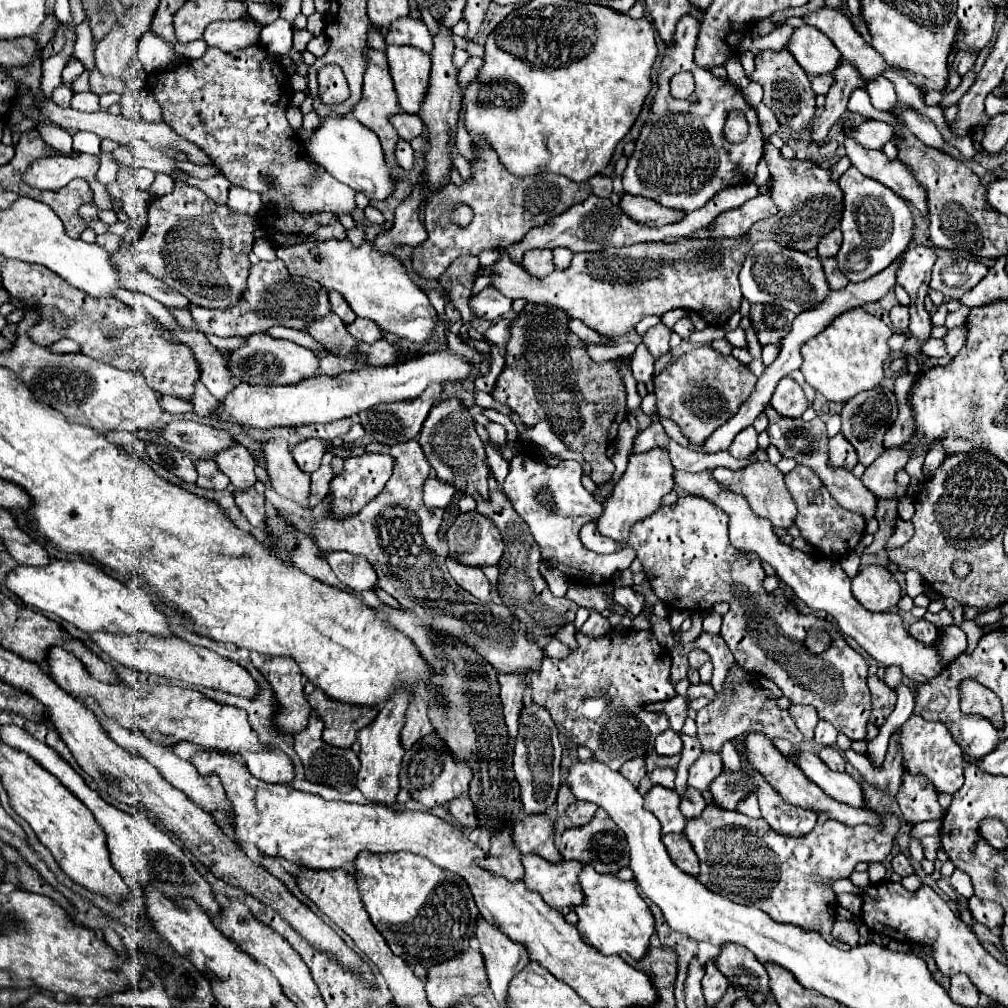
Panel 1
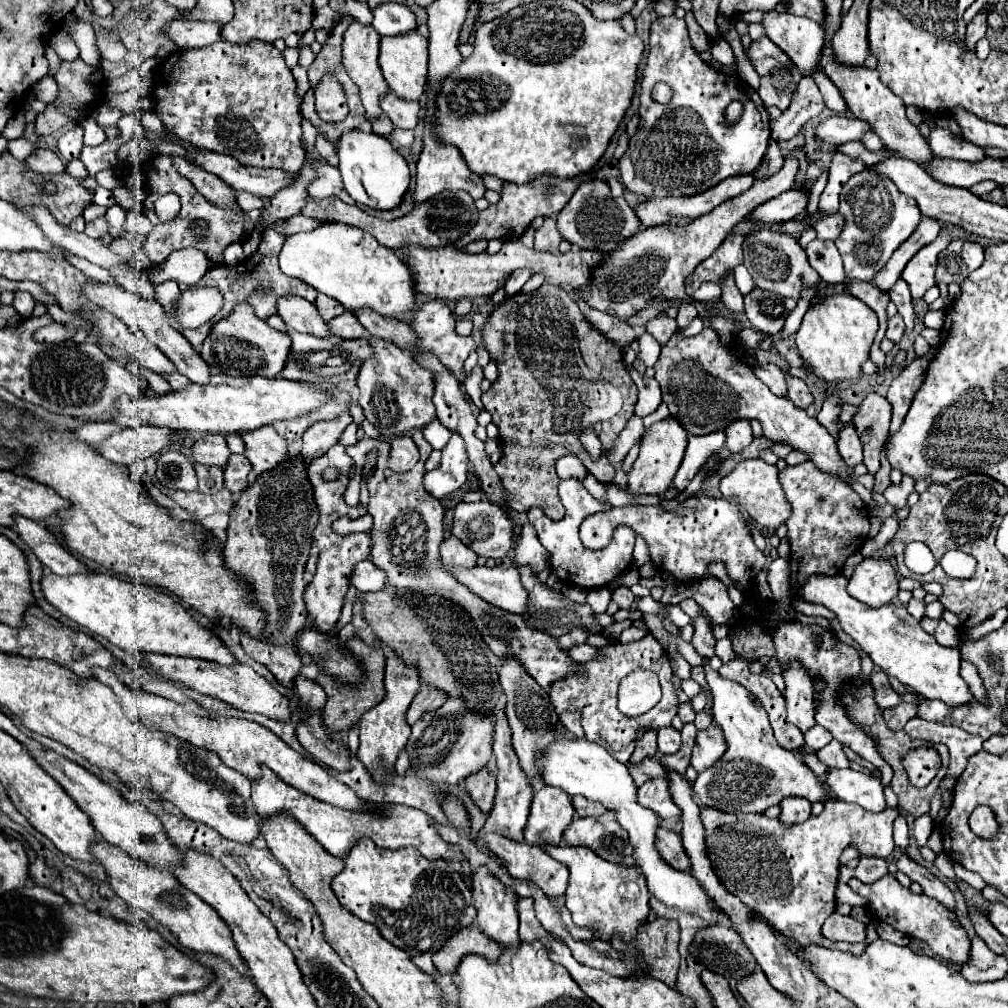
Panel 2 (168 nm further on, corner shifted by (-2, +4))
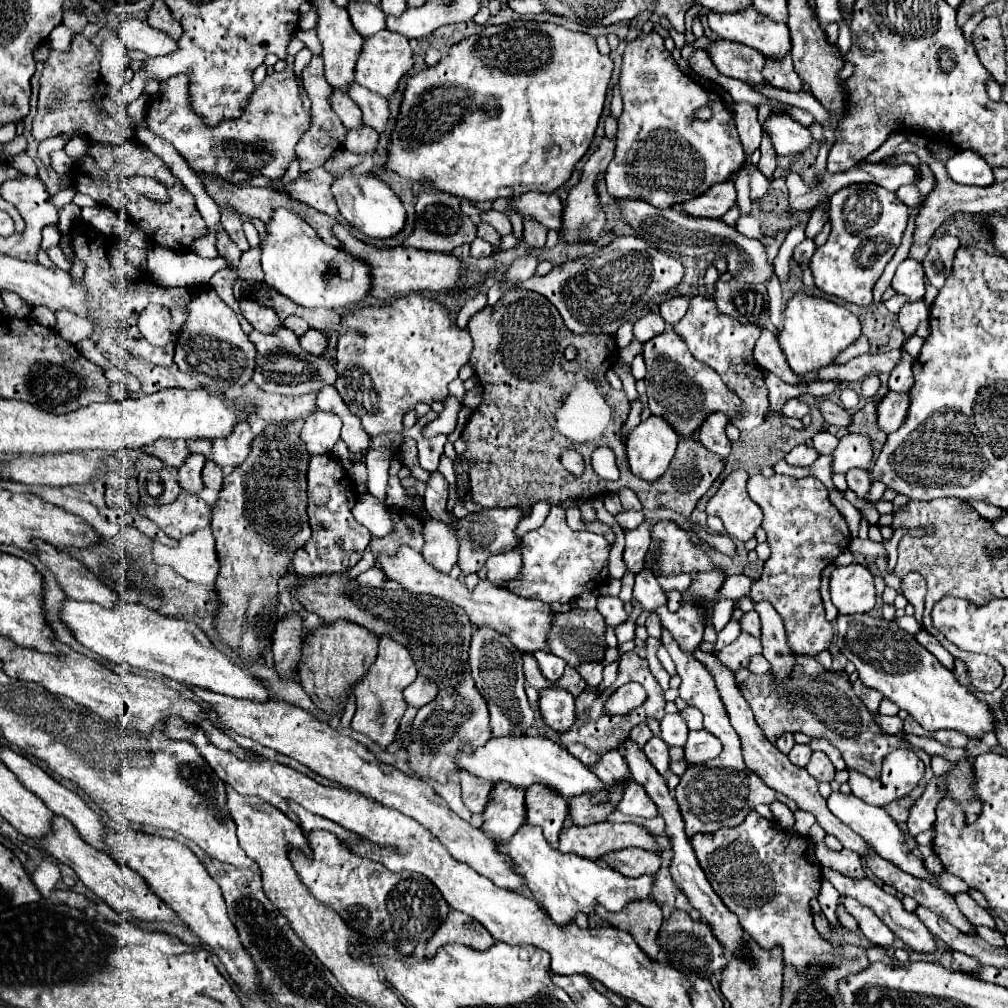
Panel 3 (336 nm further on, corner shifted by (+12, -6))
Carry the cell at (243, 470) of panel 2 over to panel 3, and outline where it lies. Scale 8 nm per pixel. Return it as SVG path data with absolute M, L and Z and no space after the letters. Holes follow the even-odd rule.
M210 459L206 461L204 469L202 469L202 479L204 479L204 485L206 487L212 487L216 491L222 489L222 477L224 477L224 471L222 467L218 467L216 463L212 463Z

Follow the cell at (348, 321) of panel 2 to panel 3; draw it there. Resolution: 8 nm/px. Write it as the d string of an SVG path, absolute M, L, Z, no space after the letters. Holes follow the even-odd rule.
M310 329L300 337L300 347L310 355L322 355L322 351L326 349L326 339L324 335L320 335L320 331Z

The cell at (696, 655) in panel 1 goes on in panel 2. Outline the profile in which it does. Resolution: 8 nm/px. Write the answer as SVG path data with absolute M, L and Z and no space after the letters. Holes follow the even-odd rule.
M696 617L692 621L694 625L694 637L692 637L692 645L694 645L694 651L706 659L710 659L714 655L714 635L712 635L712 629L708 625L708 619L706 617Z

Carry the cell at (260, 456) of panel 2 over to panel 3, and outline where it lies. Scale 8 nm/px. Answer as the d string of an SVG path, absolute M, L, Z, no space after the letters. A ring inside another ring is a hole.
M236 423L236 431L224 439L212 439L212 451L210 459L218 463L224 471L230 471L238 467L250 453L250 441L254 439L254 433L250 431L250 425Z

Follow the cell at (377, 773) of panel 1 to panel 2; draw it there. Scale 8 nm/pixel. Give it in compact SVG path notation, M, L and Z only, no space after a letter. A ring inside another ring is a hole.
M388 655L386 661L386 677L384 677L384 687L386 687L386 697L382 703L372 707L362 715L362 721L358 723L360 729L360 749L358 749L358 759L364 763L368 773L374 777L378 783L386 783L394 779L394 765L398 753L406 747L406 741L410 737L410 725L406 723L406 709L412 703L414 695L418 693L420 679L414 669L408 669L404 661L398 655Z

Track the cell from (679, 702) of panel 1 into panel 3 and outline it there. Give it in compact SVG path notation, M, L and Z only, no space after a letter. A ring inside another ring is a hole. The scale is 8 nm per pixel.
M680 713L664 715L664 719L660 719L660 737L670 747L684 747L688 739L688 727Z

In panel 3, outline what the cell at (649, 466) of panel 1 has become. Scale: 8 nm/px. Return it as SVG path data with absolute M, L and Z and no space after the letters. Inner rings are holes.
M650 415L626 437L628 463L632 473L646 481L660 479L676 453L678 441L680 435L676 435L666 419Z

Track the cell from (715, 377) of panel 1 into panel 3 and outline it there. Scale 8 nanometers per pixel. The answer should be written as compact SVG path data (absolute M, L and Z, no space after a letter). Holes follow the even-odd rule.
M672 329L644 343L642 357L648 371L644 379L648 387L648 407L652 415L664 417L682 437L692 437L708 413L722 411L724 415L736 415L740 411L740 399L722 383L712 367L692 357L686 343L682 343Z

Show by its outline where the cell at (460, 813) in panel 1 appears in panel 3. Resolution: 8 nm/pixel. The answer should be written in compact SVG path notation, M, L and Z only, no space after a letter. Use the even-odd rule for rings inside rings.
M460 771L460 785L462 785L462 801L472 813L482 813L490 793L494 789L494 783L488 783L480 777L472 777L466 771Z

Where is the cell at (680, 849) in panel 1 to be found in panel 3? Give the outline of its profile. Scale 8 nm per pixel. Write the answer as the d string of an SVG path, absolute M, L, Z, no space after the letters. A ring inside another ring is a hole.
M624 849L614 851L608 859L600 859L614 871L626 877L640 877L640 875L654 875L660 869L660 855L646 851L646 849Z

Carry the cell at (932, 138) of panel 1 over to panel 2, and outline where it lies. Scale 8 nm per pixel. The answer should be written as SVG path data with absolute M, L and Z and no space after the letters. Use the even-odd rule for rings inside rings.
M932 127L930 131L930 149L936 157L942 159L960 159L960 161L980 161L984 159L984 149L978 145L972 145L970 141L956 137L948 129Z

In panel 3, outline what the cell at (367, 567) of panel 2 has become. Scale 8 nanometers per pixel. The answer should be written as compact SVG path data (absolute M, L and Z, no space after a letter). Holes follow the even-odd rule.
M372 567L372 569L358 575L358 583L368 585L368 587L382 587L384 585L384 575L376 567Z

